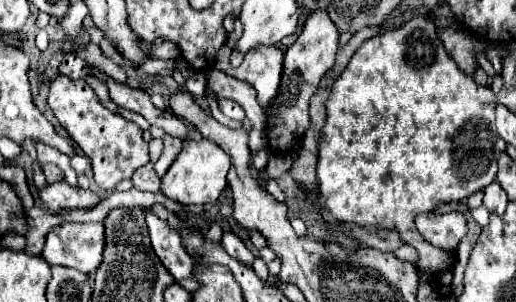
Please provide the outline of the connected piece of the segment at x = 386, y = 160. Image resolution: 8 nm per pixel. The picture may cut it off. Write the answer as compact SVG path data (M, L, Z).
M428 16L412 18L410 22L406 22L404 26L396 28L396 30L390 30L390 32L384 32L384 34L380 34L376 38L366 40L356 50L356 54L352 56L352 60L346 66L346 70L336 78L336 82L332 86L332 92L330 92L330 98L326 102L328 120L326 120L326 126L322 128L322 134L320 134L318 168L316 168L318 182L320 182L320 192L324 196L324 208L338 222L354 222L354 224L360 224L360 226L398 228L398 232L404 238L404 242L410 244L410 246L414 246L418 250L418 254L420 254L420 270L422 272L428 272L430 276L434 276L434 274L442 272L442 270L450 270L454 266L456 254L450 254L450 252L446 252L442 248L430 246L424 240L420 240L418 230L414 230L414 218L416 218L416 214L430 212L440 202L452 202L452 200L458 202L462 198L468 198L470 194L486 188L496 178L496 172L498 172L498 156L500 156L500 150L496 148L496 142L498 142L500 136L496 134L496 128L494 128L494 106L496 106L496 102L498 102L496 100L496 94L490 88L484 88L484 86L476 84L474 78L468 76L454 62L454 58L446 52L442 40L436 34L436 26L434 26L434 22Z

